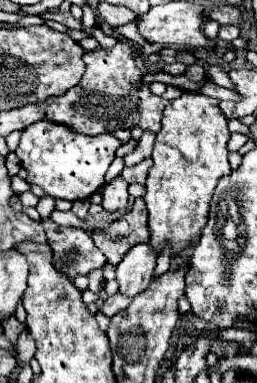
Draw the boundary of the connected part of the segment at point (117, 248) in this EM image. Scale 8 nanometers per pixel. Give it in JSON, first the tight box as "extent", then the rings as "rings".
{"extent":[86,198,150,266],"rings":[[[136,198],[132,212],[112,222],[108,228],[98,232],[90,232],[90,230],[86,232],[94,238],[94,244],[102,250],[106,260],[116,266],[122,260],[122,256],[128,252],[128,248],[132,248],[132,244],[150,238],[148,212],[144,200]]]}

